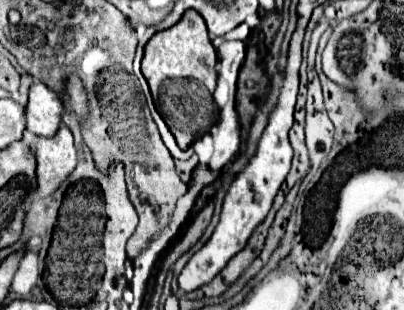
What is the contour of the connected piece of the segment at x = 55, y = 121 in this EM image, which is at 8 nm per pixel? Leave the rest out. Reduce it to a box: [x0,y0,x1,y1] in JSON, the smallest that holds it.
[26,82,62,136]

